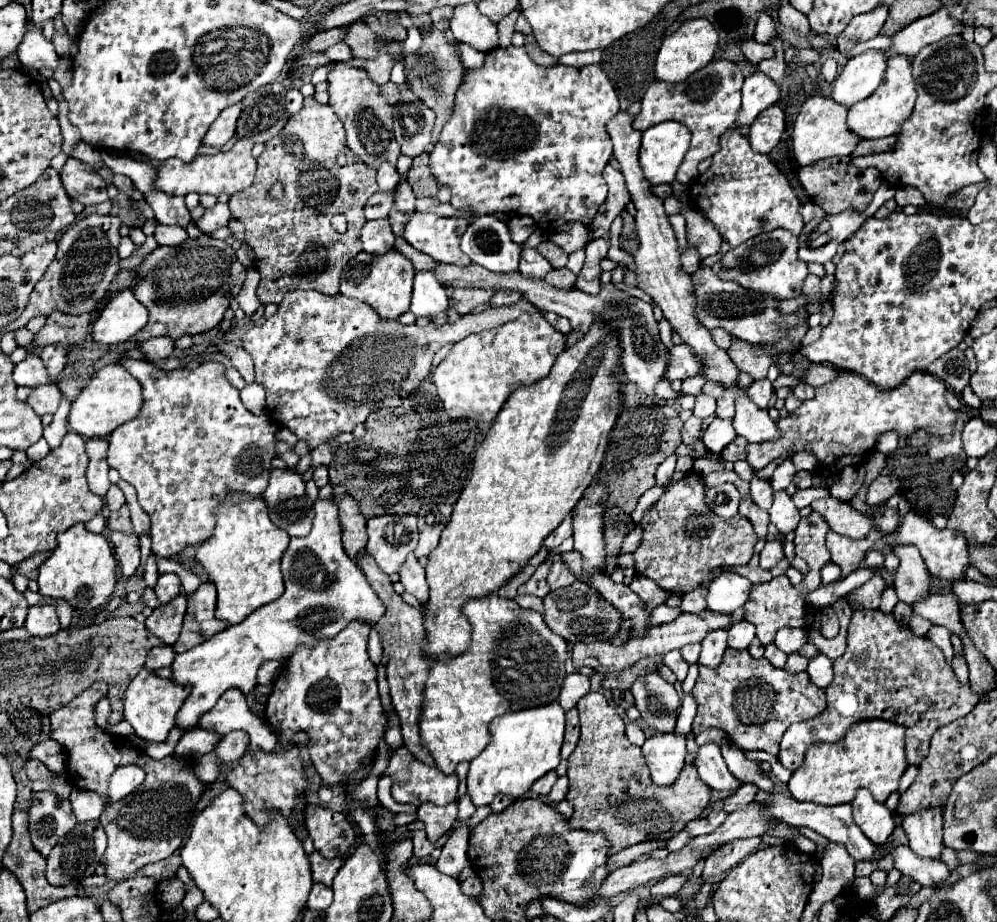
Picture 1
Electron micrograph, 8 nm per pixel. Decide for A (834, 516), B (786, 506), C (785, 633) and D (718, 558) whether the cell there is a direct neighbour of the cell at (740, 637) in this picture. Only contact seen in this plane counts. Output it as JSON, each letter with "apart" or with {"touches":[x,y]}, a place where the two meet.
{"A":"apart","B":"apart","C":"apart","D":"apart"}

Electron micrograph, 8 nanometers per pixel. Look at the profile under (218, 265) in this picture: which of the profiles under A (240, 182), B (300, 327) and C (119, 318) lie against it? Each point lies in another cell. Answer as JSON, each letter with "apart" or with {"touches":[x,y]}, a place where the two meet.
{"A":"apart","B":"apart","C":{"touches":[143,306]}}

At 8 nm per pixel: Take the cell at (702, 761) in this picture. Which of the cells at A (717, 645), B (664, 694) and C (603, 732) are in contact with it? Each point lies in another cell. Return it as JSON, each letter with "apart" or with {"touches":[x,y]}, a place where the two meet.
{"A":"apart","B":"apart","C":{"touches":[700,778]}}

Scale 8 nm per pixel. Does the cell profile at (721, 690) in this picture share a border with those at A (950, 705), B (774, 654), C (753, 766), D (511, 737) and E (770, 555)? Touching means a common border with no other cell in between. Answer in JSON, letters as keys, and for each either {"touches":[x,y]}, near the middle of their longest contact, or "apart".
{"A":{"touches":[803,720]},"B":{"touches":[773,664]},"C":{"touches":[736,745]},"D":"apart","E":"apart"}

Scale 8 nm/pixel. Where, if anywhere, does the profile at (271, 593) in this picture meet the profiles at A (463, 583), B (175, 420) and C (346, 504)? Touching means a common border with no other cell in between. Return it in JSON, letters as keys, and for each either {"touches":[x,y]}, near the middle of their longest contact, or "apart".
{"A":"apart","B":{"touches":[219,505]},"C":"apart"}

